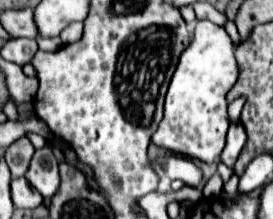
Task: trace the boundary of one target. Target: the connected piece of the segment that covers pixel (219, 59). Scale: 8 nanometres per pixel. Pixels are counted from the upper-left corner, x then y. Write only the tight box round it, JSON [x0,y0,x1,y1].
[151,20,237,162]

